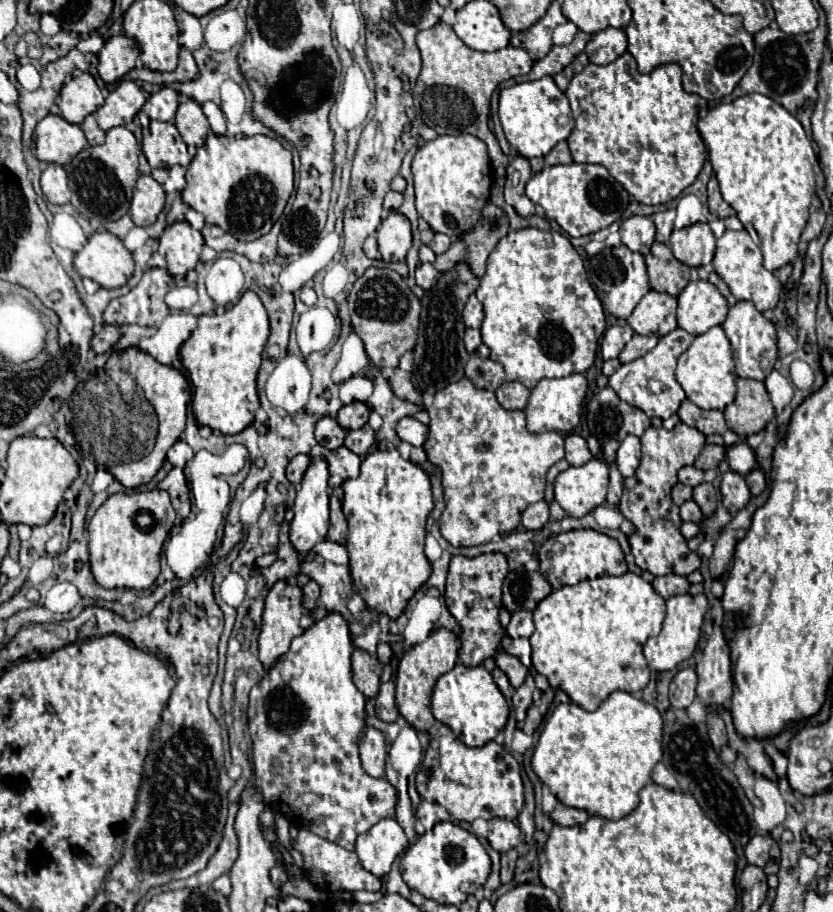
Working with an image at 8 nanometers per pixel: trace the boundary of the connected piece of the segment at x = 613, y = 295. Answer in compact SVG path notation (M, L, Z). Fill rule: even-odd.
M625 246L605 248L597 256L593 256L589 260L589 280L597 288L597 296L603 308L617 318L629 318L639 300L651 290L647 282L647 268L643 256L639 252L629 252L629 248Z

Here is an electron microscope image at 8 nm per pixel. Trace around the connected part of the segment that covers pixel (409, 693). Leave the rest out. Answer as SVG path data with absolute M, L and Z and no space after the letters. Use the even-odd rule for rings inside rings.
M447 628L433 630L425 642L415 644L399 662L395 686L397 686L397 708L401 716L417 730L429 730L435 722L431 714L431 692L437 682L437 678L457 664L457 652L459 652L459 640L453 632Z

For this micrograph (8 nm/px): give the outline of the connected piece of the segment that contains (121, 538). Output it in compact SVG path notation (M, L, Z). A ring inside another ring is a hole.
M165 490L111 494L87 526L91 572L103 588L149 588L159 576L159 554L175 522L175 510Z

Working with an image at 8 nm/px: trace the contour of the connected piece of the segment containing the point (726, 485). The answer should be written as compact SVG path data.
M729 470L723 474L723 480L721 480L721 496L723 496L723 506L731 512L731 514L737 514L751 498L749 494L749 488L743 480L741 474Z

